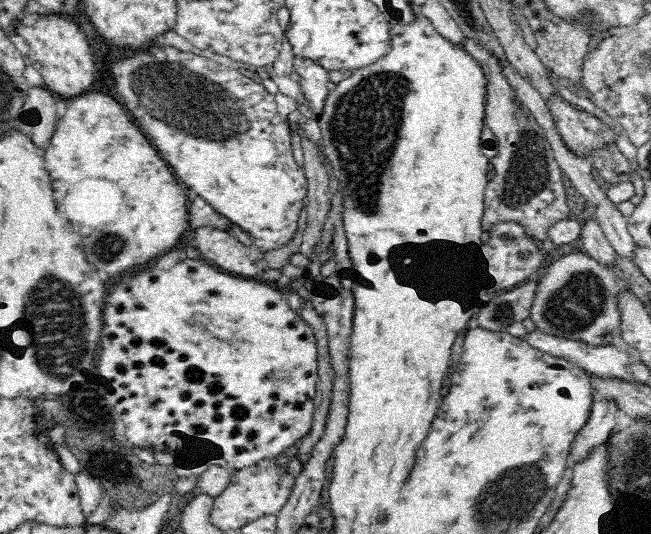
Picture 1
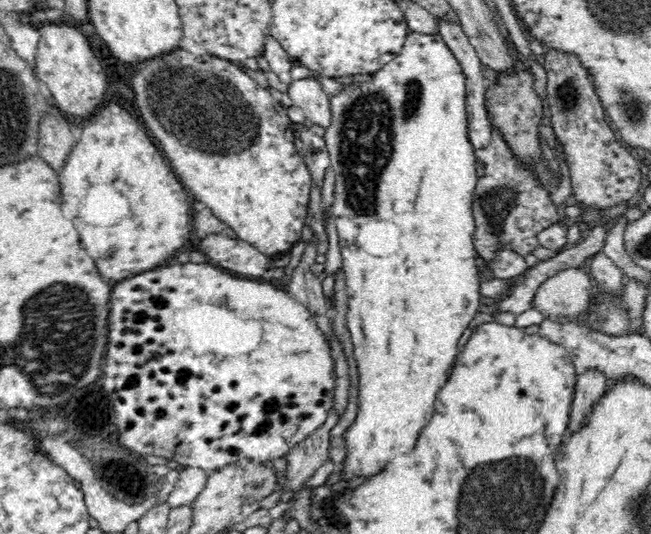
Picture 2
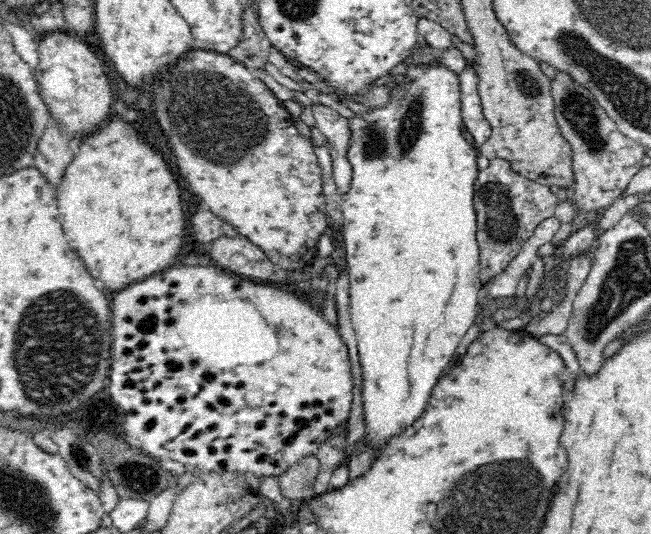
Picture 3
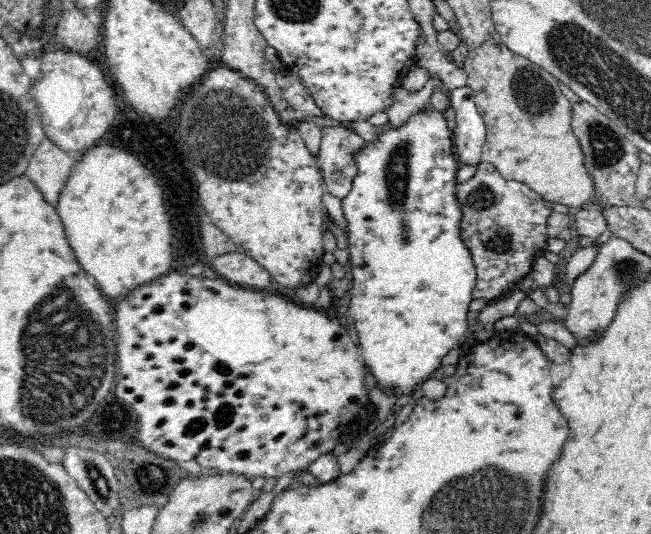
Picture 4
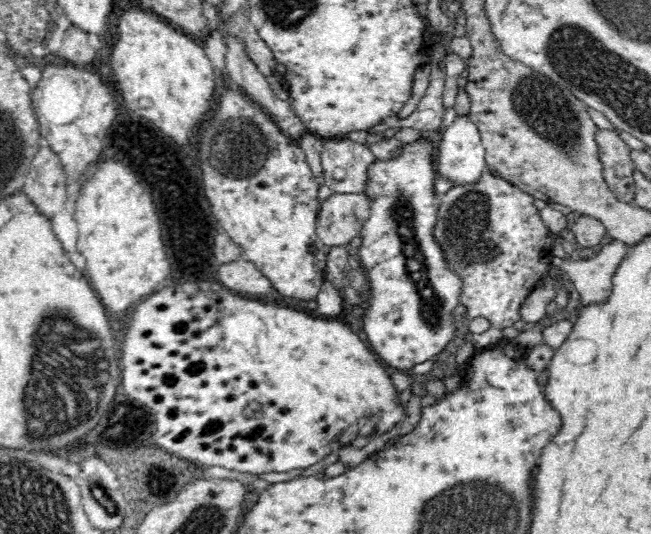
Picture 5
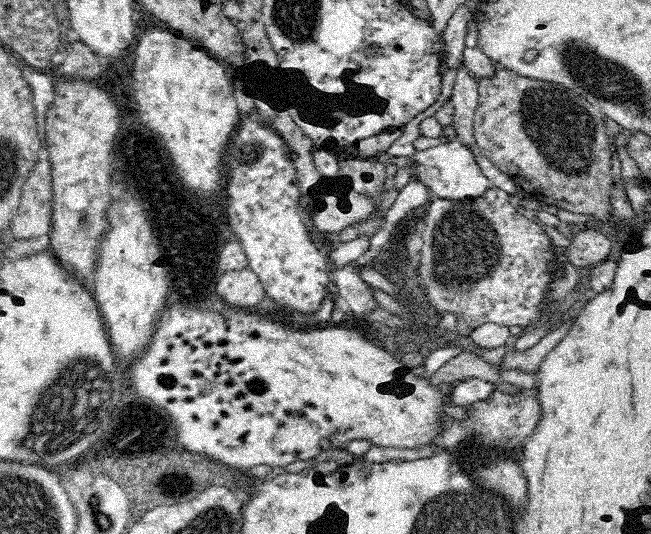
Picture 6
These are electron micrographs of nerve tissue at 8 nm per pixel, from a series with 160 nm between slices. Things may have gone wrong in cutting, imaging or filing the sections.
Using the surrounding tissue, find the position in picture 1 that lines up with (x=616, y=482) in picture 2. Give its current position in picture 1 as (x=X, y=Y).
(x=630, y=468)

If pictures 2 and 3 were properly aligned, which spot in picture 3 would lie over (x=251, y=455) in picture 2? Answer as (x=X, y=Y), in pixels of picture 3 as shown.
(x=251, y=460)

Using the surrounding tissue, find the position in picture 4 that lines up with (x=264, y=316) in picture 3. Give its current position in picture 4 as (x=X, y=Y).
(x=263, y=316)

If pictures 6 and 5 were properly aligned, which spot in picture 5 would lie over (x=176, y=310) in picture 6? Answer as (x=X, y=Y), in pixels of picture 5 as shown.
(x=178, y=306)

